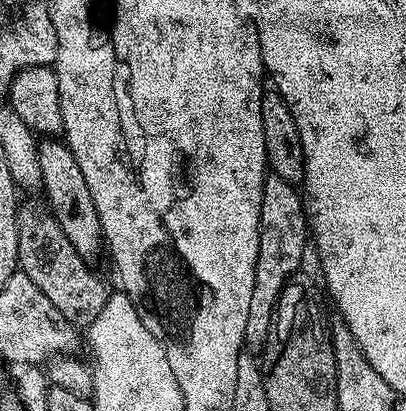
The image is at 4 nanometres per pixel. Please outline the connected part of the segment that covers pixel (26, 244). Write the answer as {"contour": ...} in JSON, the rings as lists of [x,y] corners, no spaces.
{"contour":[[[43,203],[19,205],[16,214],[16,229],[18,230],[18,268],[25,272],[58,306],[58,314],[66,318],[77,330],[87,329],[89,324],[98,318],[102,306],[106,306],[110,295],[110,287],[100,276],[92,273],[92,264],[82,259],[78,250],[70,244],[70,238],[62,234],[62,226],[53,218],[52,213],[48,211]]]}

